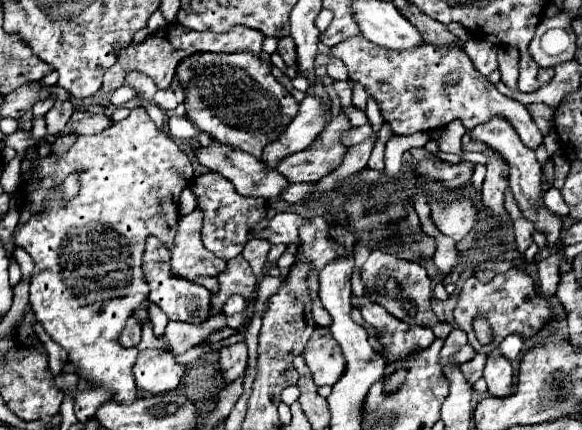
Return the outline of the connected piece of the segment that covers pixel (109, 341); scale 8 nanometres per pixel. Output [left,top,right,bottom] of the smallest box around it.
[16,107,194,405]

